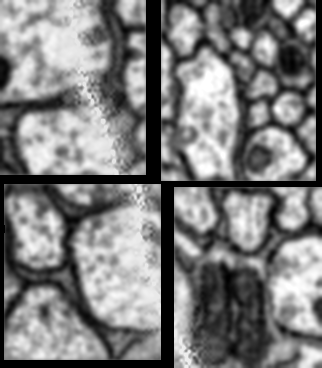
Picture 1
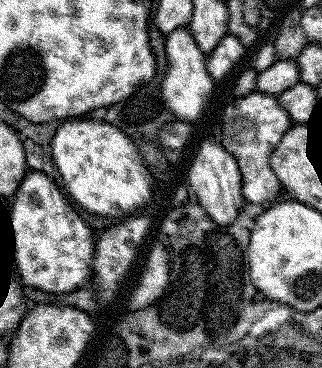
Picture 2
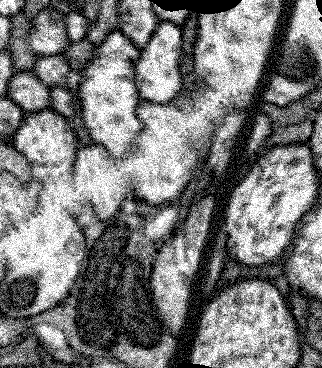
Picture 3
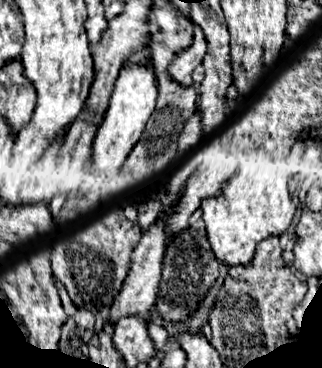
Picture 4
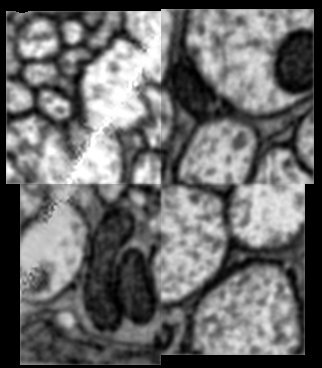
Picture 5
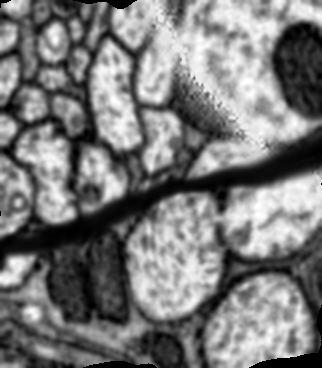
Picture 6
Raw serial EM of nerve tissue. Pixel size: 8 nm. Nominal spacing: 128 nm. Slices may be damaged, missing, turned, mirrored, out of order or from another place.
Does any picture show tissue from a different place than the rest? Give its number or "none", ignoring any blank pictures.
4

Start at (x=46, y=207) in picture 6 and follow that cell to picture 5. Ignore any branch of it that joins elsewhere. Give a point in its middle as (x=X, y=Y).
(x=36, y=147)

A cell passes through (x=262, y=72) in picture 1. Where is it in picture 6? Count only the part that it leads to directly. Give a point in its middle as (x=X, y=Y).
(x=52, y=79)

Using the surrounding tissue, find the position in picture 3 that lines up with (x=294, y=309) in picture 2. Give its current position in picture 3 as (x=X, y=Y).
(x=27, y=324)

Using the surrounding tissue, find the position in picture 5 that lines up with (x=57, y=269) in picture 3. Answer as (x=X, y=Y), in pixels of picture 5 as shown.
(x=66, y=261)

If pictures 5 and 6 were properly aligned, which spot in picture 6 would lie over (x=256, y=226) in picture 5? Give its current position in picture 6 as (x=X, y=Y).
(x=262, y=235)

